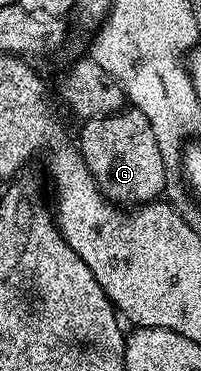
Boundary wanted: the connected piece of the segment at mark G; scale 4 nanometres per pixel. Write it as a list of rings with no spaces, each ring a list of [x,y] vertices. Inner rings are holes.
[[[126,108],[117,114],[88,119],[81,130],[81,159],[97,182],[101,195],[121,208],[136,208],[158,201],[165,190],[167,159],[155,140],[155,132],[136,108]]]

